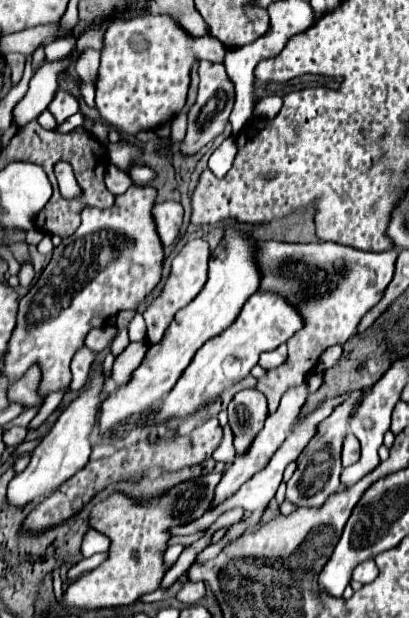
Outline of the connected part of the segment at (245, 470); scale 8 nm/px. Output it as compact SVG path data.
M305 385L293 387L293 389L289 389L289 391L283 395L279 409L277 409L273 415L269 415L269 417L265 419L263 429L257 433L257 437L253 439L253 443L249 445L249 449L247 449L243 455L239 455L239 457L233 461L233 465L223 473L219 485L215 487L215 497L213 497L213 501L211 501L211 509L213 509L215 505L221 505L223 501L227 501L229 497L233 497L233 495L237 493L237 489L239 489L247 479L251 479L257 471L265 469L265 465L269 463L269 459L273 457L273 453L281 447L281 443L285 441L285 437L287 437L287 433L291 431L293 423L297 421L297 415L299 415L299 411L301 411L305 399L307 399L307 389L305 389Z

